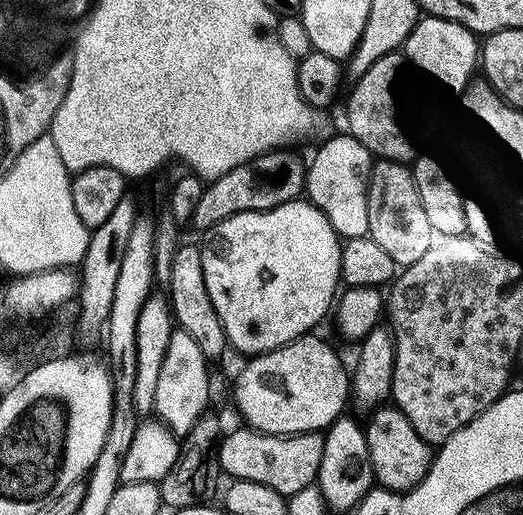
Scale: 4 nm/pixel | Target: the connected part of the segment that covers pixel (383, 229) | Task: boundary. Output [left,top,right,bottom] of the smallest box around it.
[367,158,433,268]

